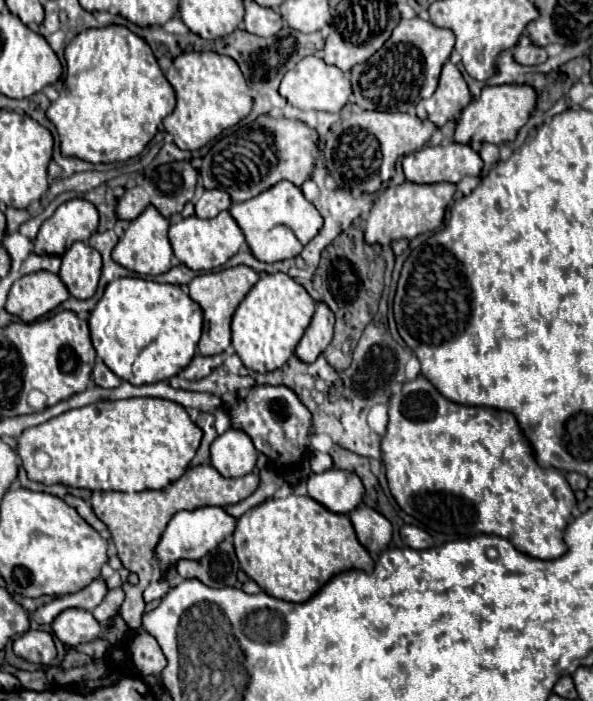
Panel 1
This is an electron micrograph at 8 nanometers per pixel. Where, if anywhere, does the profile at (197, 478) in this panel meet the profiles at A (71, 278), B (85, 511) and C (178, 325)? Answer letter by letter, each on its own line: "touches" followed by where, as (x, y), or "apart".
A: apart
B: touches (99, 519)
C: apart

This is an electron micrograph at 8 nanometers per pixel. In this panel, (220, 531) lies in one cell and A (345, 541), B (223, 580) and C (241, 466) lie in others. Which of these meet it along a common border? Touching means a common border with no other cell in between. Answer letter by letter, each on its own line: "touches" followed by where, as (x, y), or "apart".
A: touches (234, 527)
B: touches (200, 557)
C: apart

